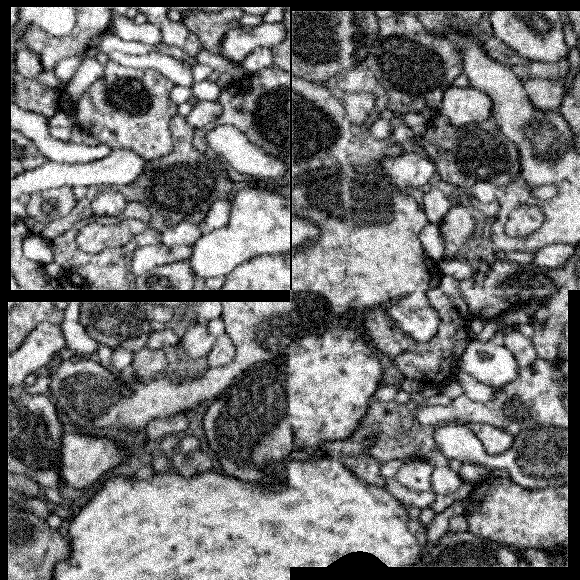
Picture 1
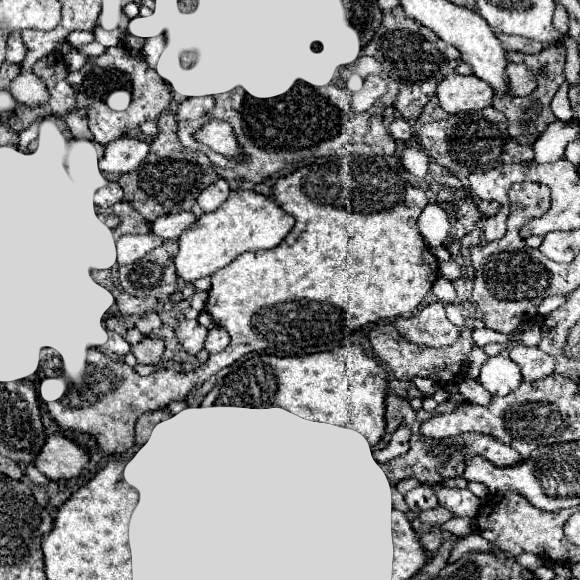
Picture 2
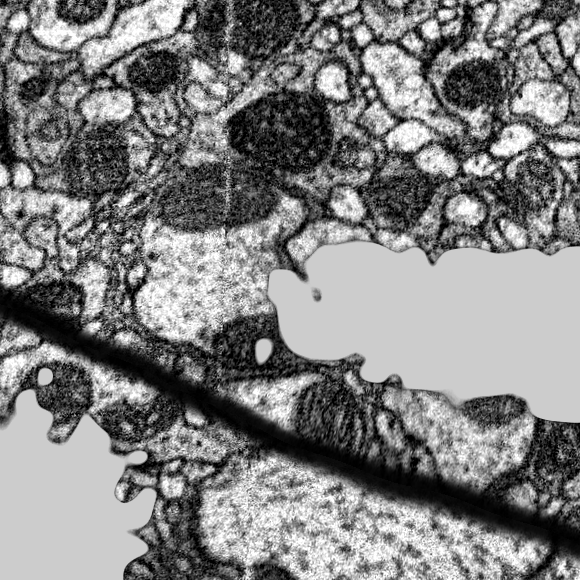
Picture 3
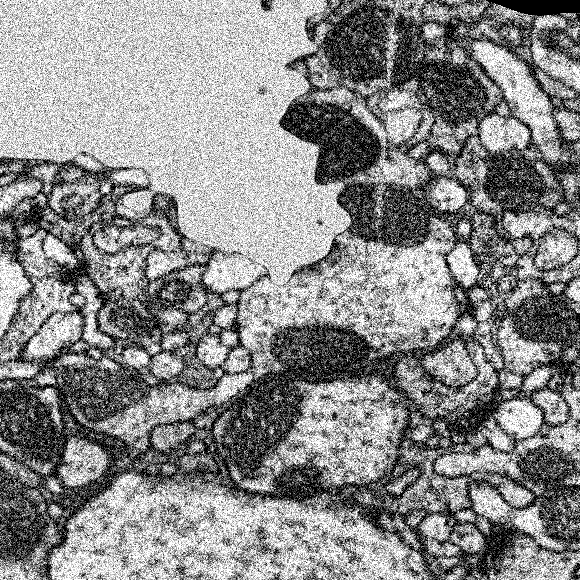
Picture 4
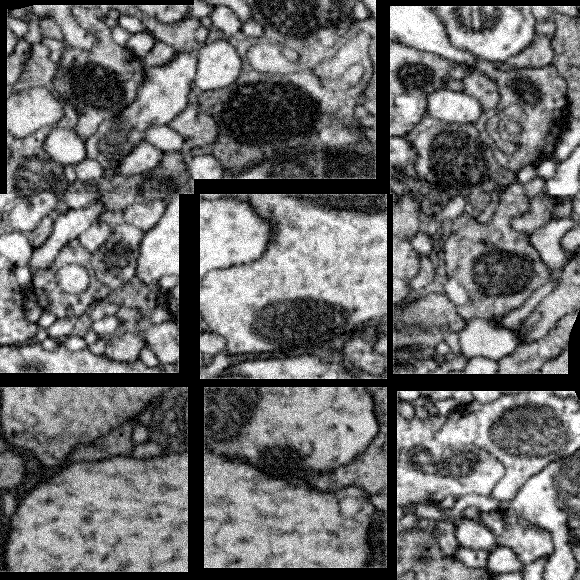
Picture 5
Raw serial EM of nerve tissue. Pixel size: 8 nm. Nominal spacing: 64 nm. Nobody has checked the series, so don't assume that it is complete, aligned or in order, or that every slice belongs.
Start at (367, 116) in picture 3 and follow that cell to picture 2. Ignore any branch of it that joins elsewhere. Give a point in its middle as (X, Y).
(200, 104)

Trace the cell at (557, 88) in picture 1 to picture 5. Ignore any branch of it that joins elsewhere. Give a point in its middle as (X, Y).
(477, 86)

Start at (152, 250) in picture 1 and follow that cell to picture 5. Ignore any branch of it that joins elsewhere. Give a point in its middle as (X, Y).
(96, 237)

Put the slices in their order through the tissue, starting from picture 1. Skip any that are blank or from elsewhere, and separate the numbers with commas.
1, 4, 2, 3, 5

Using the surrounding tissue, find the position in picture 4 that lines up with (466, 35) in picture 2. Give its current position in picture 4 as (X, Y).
(510, 74)

